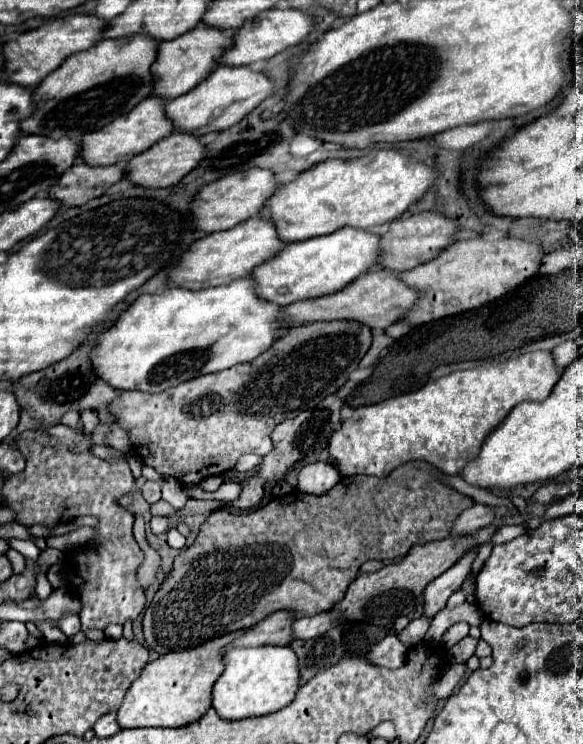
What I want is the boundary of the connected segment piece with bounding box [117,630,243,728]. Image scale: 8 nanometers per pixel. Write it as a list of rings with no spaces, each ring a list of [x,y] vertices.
[[[233,632],[233,634],[225,634],[221,638],[209,640],[207,644],[201,644],[197,648],[191,650],[181,650],[181,652],[171,652],[165,654],[153,662],[147,664],[147,668],[141,672],[141,676],[137,680],[131,682],[129,690],[125,692],[123,704],[117,710],[117,724],[121,728],[145,728],[145,726],[163,726],[163,728],[181,728],[187,726],[195,720],[199,720],[209,708],[211,708],[211,688],[215,684],[215,680],[219,678],[219,674],[223,672],[223,664],[221,664],[221,648],[229,642],[233,642],[237,636],[241,636],[241,632]]]

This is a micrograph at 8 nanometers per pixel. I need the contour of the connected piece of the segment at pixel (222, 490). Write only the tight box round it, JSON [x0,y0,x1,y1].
[213,482,241,502]

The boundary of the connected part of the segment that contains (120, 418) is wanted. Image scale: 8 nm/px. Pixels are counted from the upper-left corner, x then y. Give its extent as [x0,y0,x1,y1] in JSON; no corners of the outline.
[111,320,371,484]

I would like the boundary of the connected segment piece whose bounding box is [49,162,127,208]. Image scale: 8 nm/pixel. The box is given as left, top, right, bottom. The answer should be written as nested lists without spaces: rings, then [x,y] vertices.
[[[77,162],[61,180],[51,188],[49,196],[61,200],[61,206],[81,206],[93,198],[105,194],[115,182],[127,176],[125,166],[89,166],[85,162]]]

